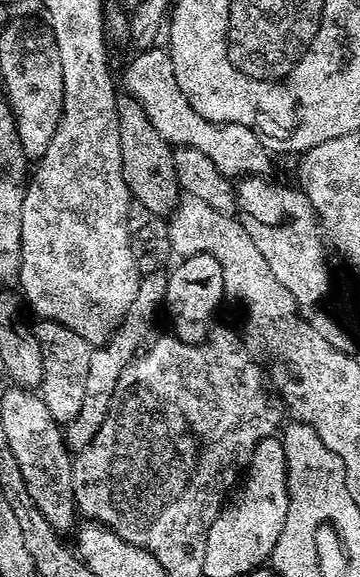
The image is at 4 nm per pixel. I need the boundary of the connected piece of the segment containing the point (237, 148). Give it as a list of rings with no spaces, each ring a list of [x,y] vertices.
[[[158,47],[139,52],[134,62],[126,69],[126,85],[129,96],[142,104],[152,127],[162,136],[167,145],[183,149],[195,149],[204,154],[227,179],[249,179],[266,175],[270,169],[270,157],[266,154],[263,138],[253,128],[245,125],[223,127],[204,119],[188,103],[180,83],[176,83],[174,64],[169,52],[162,53]]]

